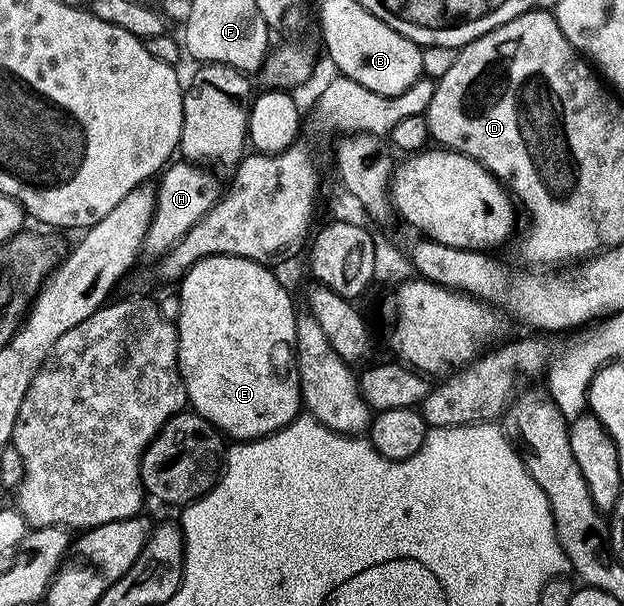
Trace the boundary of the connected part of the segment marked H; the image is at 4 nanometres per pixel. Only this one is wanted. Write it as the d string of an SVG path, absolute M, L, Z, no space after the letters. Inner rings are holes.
M177 159L160 174L156 184L157 206L145 236L143 249L146 254L149 252L153 259L159 259L167 250L175 247L175 243L179 243L179 239L183 239L183 235L187 235L187 231L191 231L191 227L195 227L195 223L207 215L207 211L211 211L223 192L223 185L217 182L213 173L216 172L192 161Z

